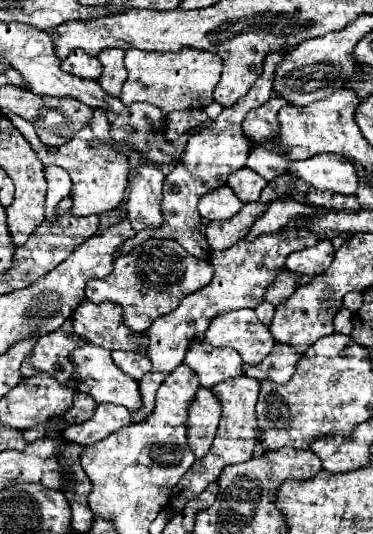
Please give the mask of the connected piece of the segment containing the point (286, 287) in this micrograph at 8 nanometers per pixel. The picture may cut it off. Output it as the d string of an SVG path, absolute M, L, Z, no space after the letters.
M283 270L279 276L277 276L277 280L269 286L269 292L265 294L265 300L269 300L273 306L277 306L277 304L281 304L285 298L289 298L293 292L295 292L295 288L297 288L297 274L293 274L293 272L289 272L289 270Z

